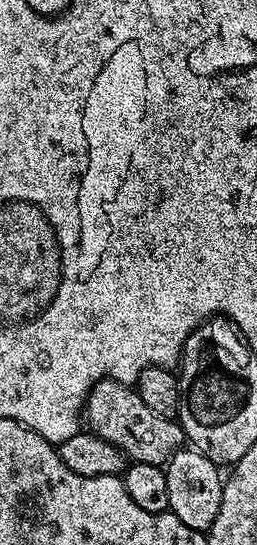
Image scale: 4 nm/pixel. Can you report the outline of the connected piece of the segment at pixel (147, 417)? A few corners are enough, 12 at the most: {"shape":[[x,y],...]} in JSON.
{"shape":[[101,380],[86,396],[89,431],[127,461],[165,465],[187,443],[133,387]]}

